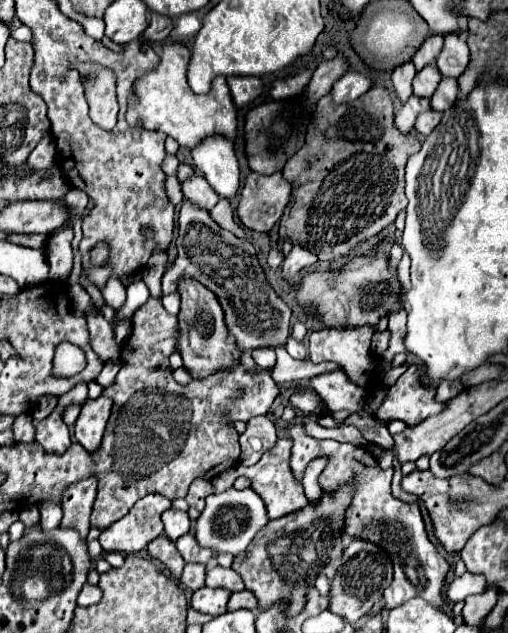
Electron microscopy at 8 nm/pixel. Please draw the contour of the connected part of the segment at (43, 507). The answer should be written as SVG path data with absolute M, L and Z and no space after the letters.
M39 502L37 508L39 508L39 514L41 514L39 526L43 530L55 530L61 522L61 516L63 516L59 502Z

